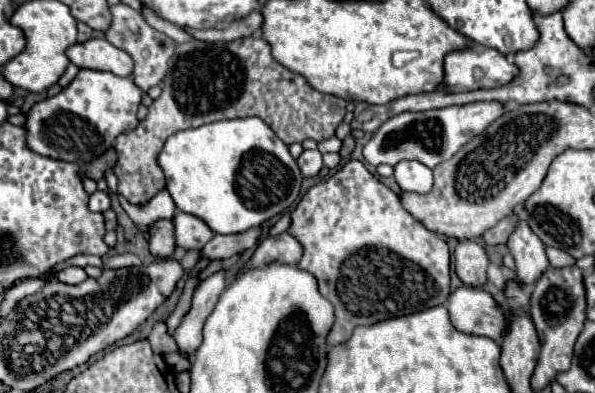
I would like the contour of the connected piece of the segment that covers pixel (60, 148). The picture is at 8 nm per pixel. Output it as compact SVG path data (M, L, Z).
M80 69L58 95L46 97L30 107L22 125L26 131L26 145L44 157L78 165L88 163L106 153L118 135L140 123L136 117L140 99L142 93L130 77L118 77L108 71Z

